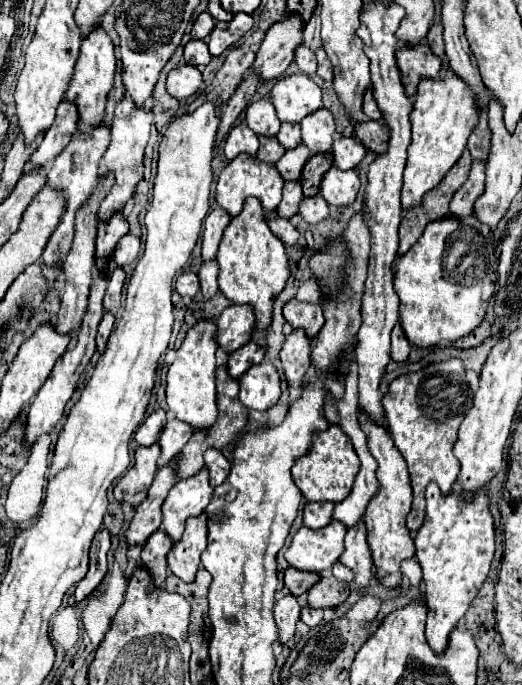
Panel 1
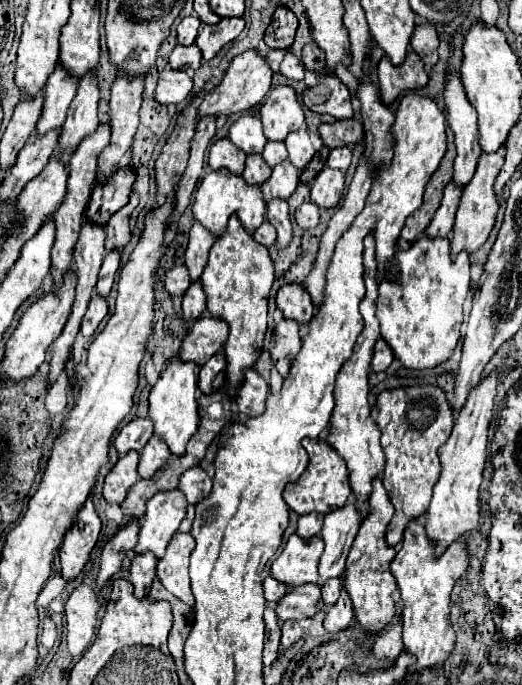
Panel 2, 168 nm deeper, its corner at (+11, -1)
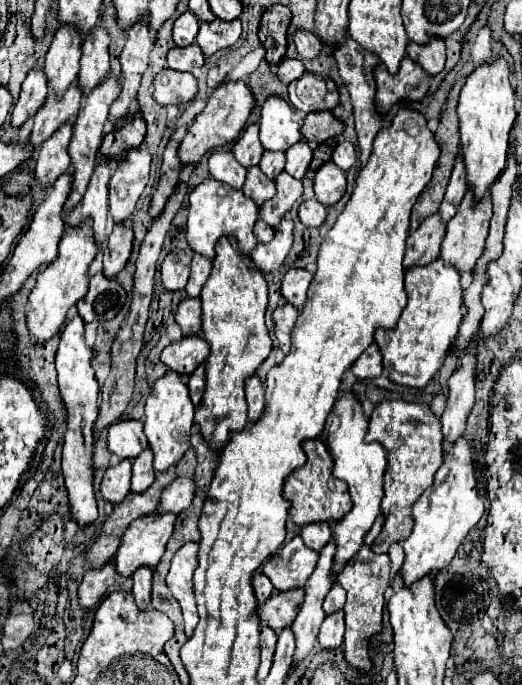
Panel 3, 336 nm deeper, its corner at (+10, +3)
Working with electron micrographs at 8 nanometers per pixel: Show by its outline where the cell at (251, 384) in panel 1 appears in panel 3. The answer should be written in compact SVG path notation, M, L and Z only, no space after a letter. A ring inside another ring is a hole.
M258 375L246 379L246 401L248 401L248 419L256 421L264 411L264 385Z

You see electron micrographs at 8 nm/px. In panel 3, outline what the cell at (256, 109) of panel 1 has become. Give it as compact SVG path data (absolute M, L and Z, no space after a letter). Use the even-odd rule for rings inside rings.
M248 125L242 135L236 139L236 145L234 145L234 155L238 159L238 163L242 163L244 167L250 167L250 165L258 165L260 163L260 157L264 153L262 149L262 143L258 141L258 125Z

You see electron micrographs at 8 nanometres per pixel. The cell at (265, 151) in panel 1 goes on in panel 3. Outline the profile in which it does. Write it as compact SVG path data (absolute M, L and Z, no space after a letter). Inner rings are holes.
M252 165L252 167L248 169L246 183L244 183L242 191L244 191L246 197L252 197L258 205L262 205L266 199L274 197L276 187L274 187L274 181L270 181L270 179L260 171L258 165Z

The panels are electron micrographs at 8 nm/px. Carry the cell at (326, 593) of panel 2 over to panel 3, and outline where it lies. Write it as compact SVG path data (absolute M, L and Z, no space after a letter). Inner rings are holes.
M334 583L332 589L328 591L326 599L324 599L324 611L326 613L334 613L334 611L342 609L344 603L346 603L346 591L338 583Z

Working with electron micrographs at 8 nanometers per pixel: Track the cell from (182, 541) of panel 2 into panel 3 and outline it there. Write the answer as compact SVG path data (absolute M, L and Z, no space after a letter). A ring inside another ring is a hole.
M190 541L190 543L182 545L182 549L178 549L178 553L174 555L170 571L166 575L166 585L182 607L184 629L186 629L188 637L192 635L192 631L198 623L196 601L194 601L194 585L192 585L192 573L198 565L196 555L198 555L198 543Z

